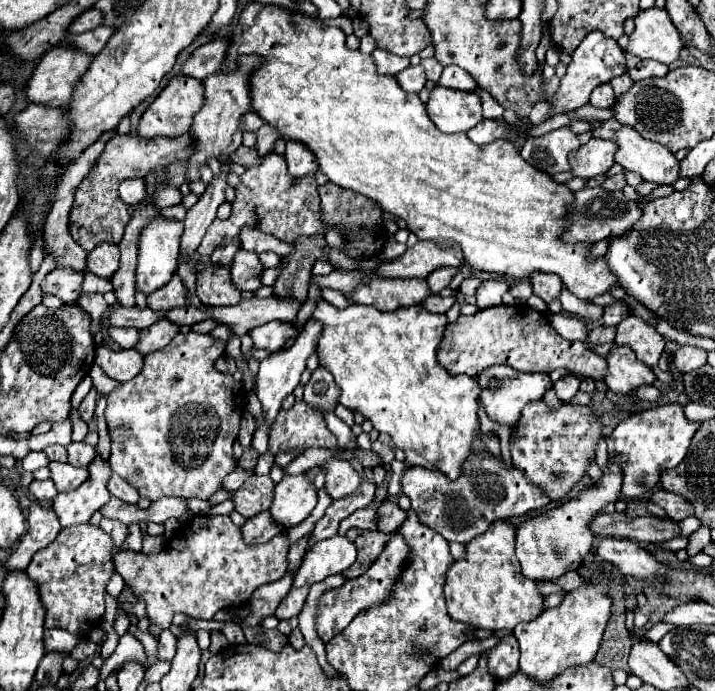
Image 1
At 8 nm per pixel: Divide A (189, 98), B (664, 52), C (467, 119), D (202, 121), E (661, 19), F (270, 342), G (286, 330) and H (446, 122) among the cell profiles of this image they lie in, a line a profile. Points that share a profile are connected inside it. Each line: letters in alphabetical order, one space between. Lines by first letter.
A
B E
C H
D
F G

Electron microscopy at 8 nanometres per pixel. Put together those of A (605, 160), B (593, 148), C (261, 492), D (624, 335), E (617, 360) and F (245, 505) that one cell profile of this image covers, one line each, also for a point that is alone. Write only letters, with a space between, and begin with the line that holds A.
A B
C F
D
E

